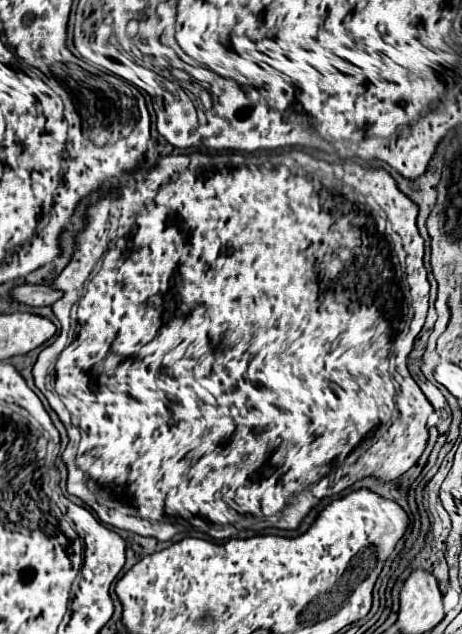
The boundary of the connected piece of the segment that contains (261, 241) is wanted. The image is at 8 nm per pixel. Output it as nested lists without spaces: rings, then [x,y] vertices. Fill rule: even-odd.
[[[294,147],[294,148],[284,148],[284,149],[278,149],[278,150],[272,150],[272,149],[270,149],[270,150],[265,150],[265,151],[264,151],[264,152],[267,152],[267,153],[270,153],[270,152],[273,152],[273,151],[277,151],[277,154],[276,154],[276,158],[270,158],[270,156],[262,156],[262,164],[260,164],[260,158],[254,158],[254,156],[240,156],[240,154],[234,154],[234,156],[224,156],[224,154],[218,154],[218,156],[208,156],[208,154],[198,154],[198,152],[196,152],[196,154],[182,154],[182,153],[181,153],[181,154],[173,154],[173,153],[172,153],[172,154],[170,154],[170,155],[168,155],[168,156],[166,156],[166,158],[162,158],[162,160],[160,160],[160,162],[158,162],[158,166],[156,166],[156,170],[154,170],[154,172],[152,172],[152,174],[150,174],[150,178],[148,178],[148,180],[146,180],[146,182],[144,182],[144,184],[142,184],[142,186],[140,186],[140,184],[136,184],[136,186],[132,186],[132,184],[126,184],[126,186],[124,186],[124,188],[118,188],[118,190],[114,190],[114,192],[110,192],[110,194],[108,194],[108,196],[106,196],[106,198],[100,198],[100,200],[98,200],[98,204],[94,204],[94,206],[92,206],[92,208],[90,208],[90,210],[88,210],[88,216],[90,216],[90,222],[88,222],[88,226],[86,226],[86,228],[84,228],[84,232],[80,232],[80,236],[78,236],[78,240],[76,240],[76,242],[78,242],[78,250],[76,250],[76,254],[74,254],[74,258],[72,258],[72,259],[71,259],[71,261],[70,261],[70,264],[68,264],[68,266],[66,266],[66,268],[64,268],[64,270],[62,270],[62,274],[60,274],[60,276],[58,276],[58,278],[56,278],[56,280],[54,280],[54,288],[60,288],[60,290],[64,290],[64,298],[60,298],[60,300],[58,300],[58,302],[56,302],[56,304],[54,304],[54,306],[52,306],[52,310],[54,310],[54,314],[56,314],[56,318],[58,318],[58,320],[60,320],[60,324],[62,324],[62,332],[60,332],[60,336],[58,336],[58,340],[56,340],[56,342],[58,342],[58,346],[56,346],[56,348],[54,348],[54,344],[52,344],[52,346],[50,346],[50,348],[46,348],[46,350],[42,350],[42,352],[40,352],[40,356],[38,356],[38,360],[36,360],[36,364],[34,364],[34,368],[32,368],[32,374],[34,374],[34,382],[36,382],[36,386],[38,386],[38,388],[40,388],[40,390],[42,390],[42,394],[44,394],[44,396],[46,396],[46,400],[48,400],[48,402],[50,402],[50,406],[52,406],[52,408],[54,408],[54,412],[56,412],[56,414],[58,414],[58,418],[60,418],[60,420],[62,420],[62,406],[64,406],[64,410],[66,410],[66,412],[68,412],[68,418],[70,418],[70,426],[78,426],[78,430],[80,430],[80,442],[78,442],[78,450],[76,450],[76,452],[74,452],[74,448],[72,448],[72,450],[70,450],[70,448],[68,448],[68,450],[66,450],[66,452],[62,452],[62,458],[64,458],[64,462],[66,462],[66,464],[68,464],[68,492],[70,492],[70,494],[72,494],[72,496],[76,496],[76,498],[80,498],[80,500],[82,500],[82,502],[84,502],[84,504],[88,504],[88,506],[90,506],[90,508],[92,508],[92,510],[94,510],[94,512],[96,512],[96,516],[98,516],[98,518],[100,518],[100,520],[102,520],[102,522],[104,522],[104,524],[110,524],[110,526],[114,526],[114,528],[122,528],[122,530],[130,530],[130,532],[136,532],[136,534],[140,534],[140,536],[154,536],[154,538],[158,538],[158,540],[170,540],[170,538],[172,538],[172,536],[174,536],[174,534],[178,534],[178,532],[186,532],[186,530],[200,530],[200,532],[204,532],[204,534],[208,534],[208,536],[212,536],[212,538],[216,538],[216,540],[224,540],[224,538],[230,538],[230,536],[234,536],[234,534],[238,534],[238,532],[240,532],[240,530],[246,530],[246,528],[252,528],[252,530],[262,530],[262,528],[266,528],[266,526],[276,526],[276,528],[286,528],[286,530],[290,530],[290,528],[296,528],[296,526],[298,526],[298,524],[300,524],[300,520],[302,520],[302,518],[304,518],[304,516],[306,516],[306,514],[308,514],[308,512],[310,512],[310,508],[312,508],[312,506],[316,506],[316,504],[318,504],[318,502],[320,502],[320,500],[322,500],[322,498],[324,498],[324,496],[328,496],[328,494],[338,494],[338,492],[340,492],[340,490],[344,490],[344,488],[346,488],[346,486],[350,486],[350,484],[352,484],[352,482],[356,482],[356,480],[358,480],[358,478],[362,478],[362,476],[366,476],[366,474],[374,474],[374,476],[380,476],[380,478],[384,478],[384,480],[394,480],[394,478],[398,478],[398,476],[402,476],[402,474],[404,474],[404,472],[406,472],[406,470],[408,470],[408,468],[410,468],[410,466],[414,466],[414,464],[416,464],[416,460],[418,460],[418,458],[420,458],[420,456],[422,456],[422,452],[424,452],[424,448],[426,448],[426,444],[428,444],[428,428],[426,428],[426,420],[428,420],[428,416],[430,416],[430,414],[432,414],[432,412],[434,412],[434,408],[432,408],[432,404],[430,404],[430,402],[428,402],[428,398],[426,398],[426,396],[424,396],[424,392],[422,392],[422,390],[420,390],[420,386],[418,386],[418,384],[416,384],[416,382],[414,382],[414,378],[412,378],[412,376],[410,376],[410,372],[408,372],[408,368],[406,368],[406,358],[408,358],[408,354],[410,354],[410,350],[412,350],[412,344],[414,344],[414,338],[416,338],[416,336],[418,336],[418,332],[420,332],[420,328],[422,328],[422,324],[424,324],[424,318],[426,318],[426,310],[428,310],[428,290],[430,290],[430,284],[428,284],[428,280],[426,280],[426,268],[424,268],[424,264],[422,264],[422,256],[424,256],[424,240],[422,240],[422,236],[420,236],[420,234],[418,234],[418,228],[416,228],[416,214],[418,214],[418,206],[416,206],[416,204],[414,204],[414,202],[412,202],[412,200],[410,200],[410,198],[406,198],[406,196],[404,196],[404,194],[402,194],[402,192],[400,192],[400,190],[398,190],[398,186],[396,186],[396,182],[394,182],[394,178],[392,178],[392,176],[390,176],[390,174],[388,174],[388,172],[386,172],[386,170],[384,170],[384,169],[383,169],[383,168],[380,168],[380,170],[377,170],[377,169],[375,169],[375,168],[369,168],[369,167],[368,167],[368,168],[365,168],[365,167],[362,167],[362,166],[360,166],[360,165],[359,165],[359,164],[358,164],[358,163],[357,163],[357,161],[360,161],[360,160],[361,160],[361,158],[360,158],[360,156],[358,156],[358,157],[345,157],[345,161],[342,161],[342,160],[340,160],[340,158],[339,158],[339,157],[337,157],[337,156],[336,156],[336,155],[334,155],[334,153],[333,153],[333,154],[330,154],[330,152],[328,152],[328,153],[326,153],[326,152],[327,152],[327,151],[326,151],[326,150],[329,150],[329,149],[319,149],[319,150],[318,150],[318,151],[311,151],[311,150],[310,150],[310,149],[301,149],[301,148],[296,148],[296,147]],[[124,194],[132,194],[132,196],[134,196],[134,200],[132,200],[132,202],[128,202],[128,200],[130,200],[130,198],[128,198],[128,196],[124,196]],[[128,226],[134,226],[134,242],[126,242],[126,240],[132,240],[132,234],[128,234]],[[96,264],[100,264],[100,266],[98,266],[98,272],[96,272],[96,275],[95,275],[95,276],[92,276],[92,280],[90,280],[90,282],[88,282],[88,292],[86,292],[86,294],[84,294],[84,296],[82,296],[82,298],[80,298],[80,294],[82,294],[82,286],[84,286],[84,282],[86,282],[86,278],[88,278],[88,276],[90,276],[90,272],[92,272],[92,268],[94,268],[94,266],[96,266]],[[402,276],[406,276],[406,280],[407,280],[407,283],[408,283],[408,289],[409,289],[409,291],[410,291],[410,294],[411,294],[411,296],[412,296],[412,308],[414,308],[414,320],[412,320],[412,324],[410,324],[410,332],[408,332],[408,331],[406,331],[406,332],[400,332],[400,328],[402,328],[402,326],[404,326],[404,320],[406,320],[406,316],[404,316],[404,314],[406,314],[406,292],[404,292],[404,288],[402,288]],[[78,298],[80,298],[80,304],[78,304],[78,310],[77,310],[77,322],[78,322],[78,324],[79,324],[79,325],[80,325],[80,326],[76,326],[76,328],[75,328],[75,334],[78,334],[78,335],[75,335],[75,336],[74,336],[74,338],[70,338],[70,340],[68,340],[68,332],[69,332],[69,330],[70,330],[70,329],[71,329],[71,319],[70,319],[70,308],[72,308],[72,304],[74,304],[74,302],[76,302],[76,300],[78,300]],[[405,335],[406,335],[406,338],[404,338],[404,344],[402,344],[402,348],[400,348],[400,350],[398,350],[398,345],[399,345],[399,343],[398,343],[398,342],[397,342],[397,347],[395,347],[395,340],[394,340],[394,338],[396,338],[396,336],[400,336],[400,337],[404,337],[404,336],[405,336]],[[390,348],[392,348],[392,349],[393,349],[393,350],[392,350],[392,353],[393,353],[393,355],[394,355],[394,359],[395,359],[395,354],[396,354],[396,352],[397,352],[397,350],[398,350],[398,354],[396,354],[396,374],[394,374],[394,380],[396,380],[396,382],[398,382],[398,394],[397,394],[397,395],[396,395],[396,398],[398,398],[398,412],[400,412],[400,418],[396,418],[396,420],[394,420],[394,424],[392,424],[392,426],[390,426],[390,428],[388,428],[388,430],[386,430],[386,434],[384,434],[384,436],[380,436],[380,438],[378,438],[378,440],[376,440],[376,442],[374,442],[374,444],[372,444],[372,446],[370,446],[370,448],[368,448],[368,450],[366,450],[366,452],[364,452],[364,454],[362,454],[362,456],[360,456],[360,458],[358,458],[358,460],[356,460],[356,462],[354,462],[354,464],[352,464],[352,466],[338,466],[338,468],[336,468],[336,470],[330,470],[330,474],[326,474],[326,472],[328,472],[328,468],[330,468],[330,466],[334,466],[334,464],[336,464],[336,462],[340,462],[340,460],[344,460],[344,458],[346,458],[346,456],[348,456],[348,454],[350,454],[350,452],[352,452],[352,446],[358,446],[358,444],[360,444],[360,442],[362,442],[362,440],[364,440],[364,438],[366,438],[366,436],[368,436],[368,434],[370,434],[370,432],[372,432],[372,430],[374,430],[374,428],[376,428],[376,426],[380,426],[380,424],[382,424],[382,420],[384,420],[384,422],[388,422],[388,420],[390,420],[390,418],[392,418],[392,412],[394,412],[394,384],[392,384],[392,380],[390,380],[390,374],[388,374],[388,354],[390,354]]]

